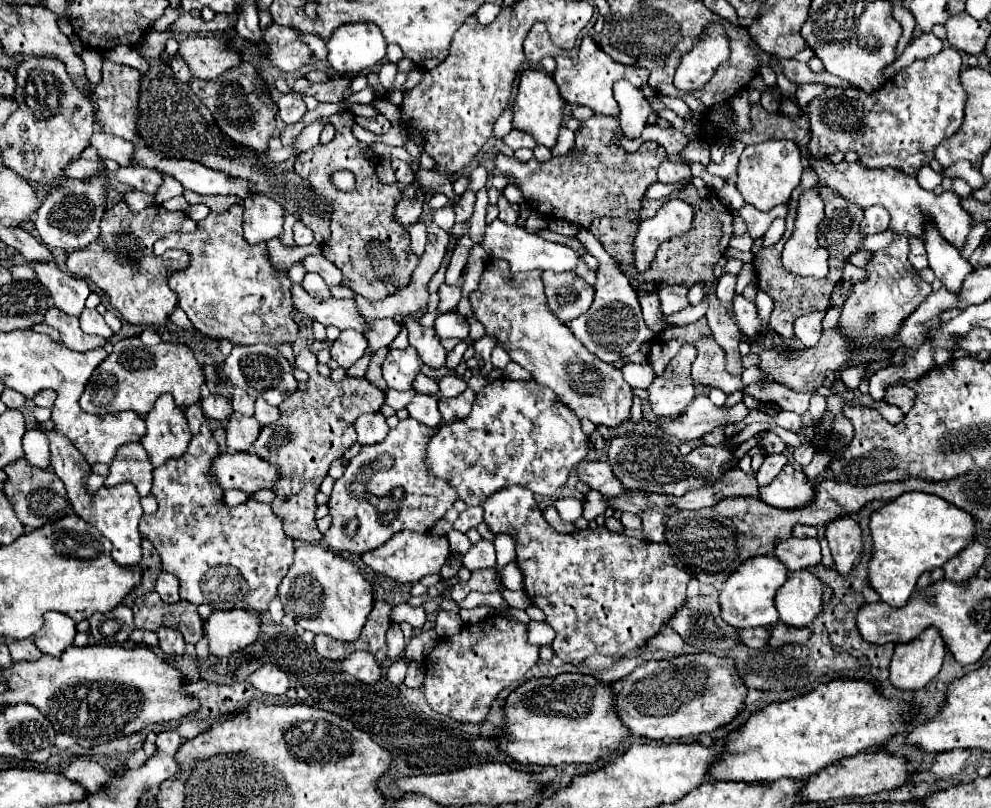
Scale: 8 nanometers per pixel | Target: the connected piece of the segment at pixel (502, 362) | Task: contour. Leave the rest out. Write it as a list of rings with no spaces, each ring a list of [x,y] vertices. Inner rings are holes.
[[[496,345],[496,347],[492,349],[492,365],[494,365],[494,367],[506,367],[508,361],[510,361],[510,355],[508,355],[502,347]]]

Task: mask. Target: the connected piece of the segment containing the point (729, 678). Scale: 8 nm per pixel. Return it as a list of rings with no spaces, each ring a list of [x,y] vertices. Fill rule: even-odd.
[[[710,653],[680,655],[672,661],[648,661],[646,665],[636,667],[628,677],[624,677],[622,691],[616,695],[616,711],[620,721],[632,735],[640,735],[650,741],[670,741],[680,737],[704,735],[718,729],[720,725],[730,723],[744,707],[742,699],[746,691],[748,689],[744,689],[738,679],[734,661],[728,661],[728,657],[716,657]]]

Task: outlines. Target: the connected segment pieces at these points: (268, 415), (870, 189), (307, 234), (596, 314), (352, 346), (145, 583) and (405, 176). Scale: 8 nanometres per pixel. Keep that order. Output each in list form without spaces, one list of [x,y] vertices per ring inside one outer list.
[[[256,399],[256,413],[254,413],[254,417],[256,417],[256,421],[260,425],[268,425],[268,423],[274,423],[280,417],[280,413],[278,413],[278,407],[268,405],[264,399]]]
[[[828,159],[808,161],[810,167],[818,173],[818,187],[832,187],[846,201],[866,209],[872,205],[882,205],[890,213],[890,231],[892,233],[908,233],[910,237],[922,239],[926,231],[926,223],[930,221],[938,233],[952,243],[958,251],[964,249],[966,237],[972,229],[972,215],[960,205],[960,197],[954,191],[944,191],[944,195],[934,195],[918,185],[916,177],[908,177],[898,169],[864,169],[860,163],[838,163],[832,165]]]
[[[302,221],[294,223],[294,241],[296,241],[296,245],[310,245],[314,241],[312,231]]]
[[[582,229],[576,235],[576,239],[580,239],[586,251],[598,259],[600,267],[596,269],[596,285],[594,285],[596,295],[594,295],[590,309],[584,315],[570,321],[568,327],[574,333],[574,337],[580,339],[588,347],[590,353],[594,353],[598,359],[606,363],[614,363],[620,357],[628,357],[634,351],[638,351],[642,343],[652,339],[652,333],[648,333],[648,327],[644,325],[642,311],[636,299],[636,291],[632,289],[626,273],[622,271],[622,265],[612,255],[608,255],[604,247],[596,241],[596,237],[586,233],[586,229]]]
[[[346,329],[340,333],[340,337],[334,341],[334,345],[330,347],[330,355],[332,359],[342,367],[348,369],[350,365],[354,365],[358,359],[364,357],[368,349],[368,341],[362,333],[354,331],[354,329]]]
[[[142,539],[142,559],[138,563],[142,567],[142,583],[134,589],[136,595],[144,595],[144,593],[150,593],[156,585],[156,579],[162,571],[162,565],[160,565],[160,557],[158,557],[158,551],[154,549],[154,545],[148,543],[148,539]]]
[[[392,161],[392,169],[396,173],[398,183],[402,183],[402,185],[412,185],[414,183],[414,173],[410,171],[410,167],[404,161]]]

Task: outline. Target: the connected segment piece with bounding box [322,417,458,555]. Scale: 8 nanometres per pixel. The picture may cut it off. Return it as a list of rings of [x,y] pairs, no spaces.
[[[404,419],[400,421],[390,433],[386,435],[384,441],[376,445],[362,447],[360,453],[348,461],[348,467],[344,475],[334,483],[334,491],[328,501],[328,509],[332,515],[332,525],[330,529],[322,535],[322,543],[330,547],[332,551],[348,551],[356,555],[364,555],[380,545],[384,545],[392,535],[408,529],[416,533],[428,533],[438,519],[452,507],[452,503],[458,499],[456,493],[452,493],[452,487],[446,481],[440,481],[438,477],[428,477],[424,469],[424,449],[436,429],[428,429],[420,425],[414,419]]]

